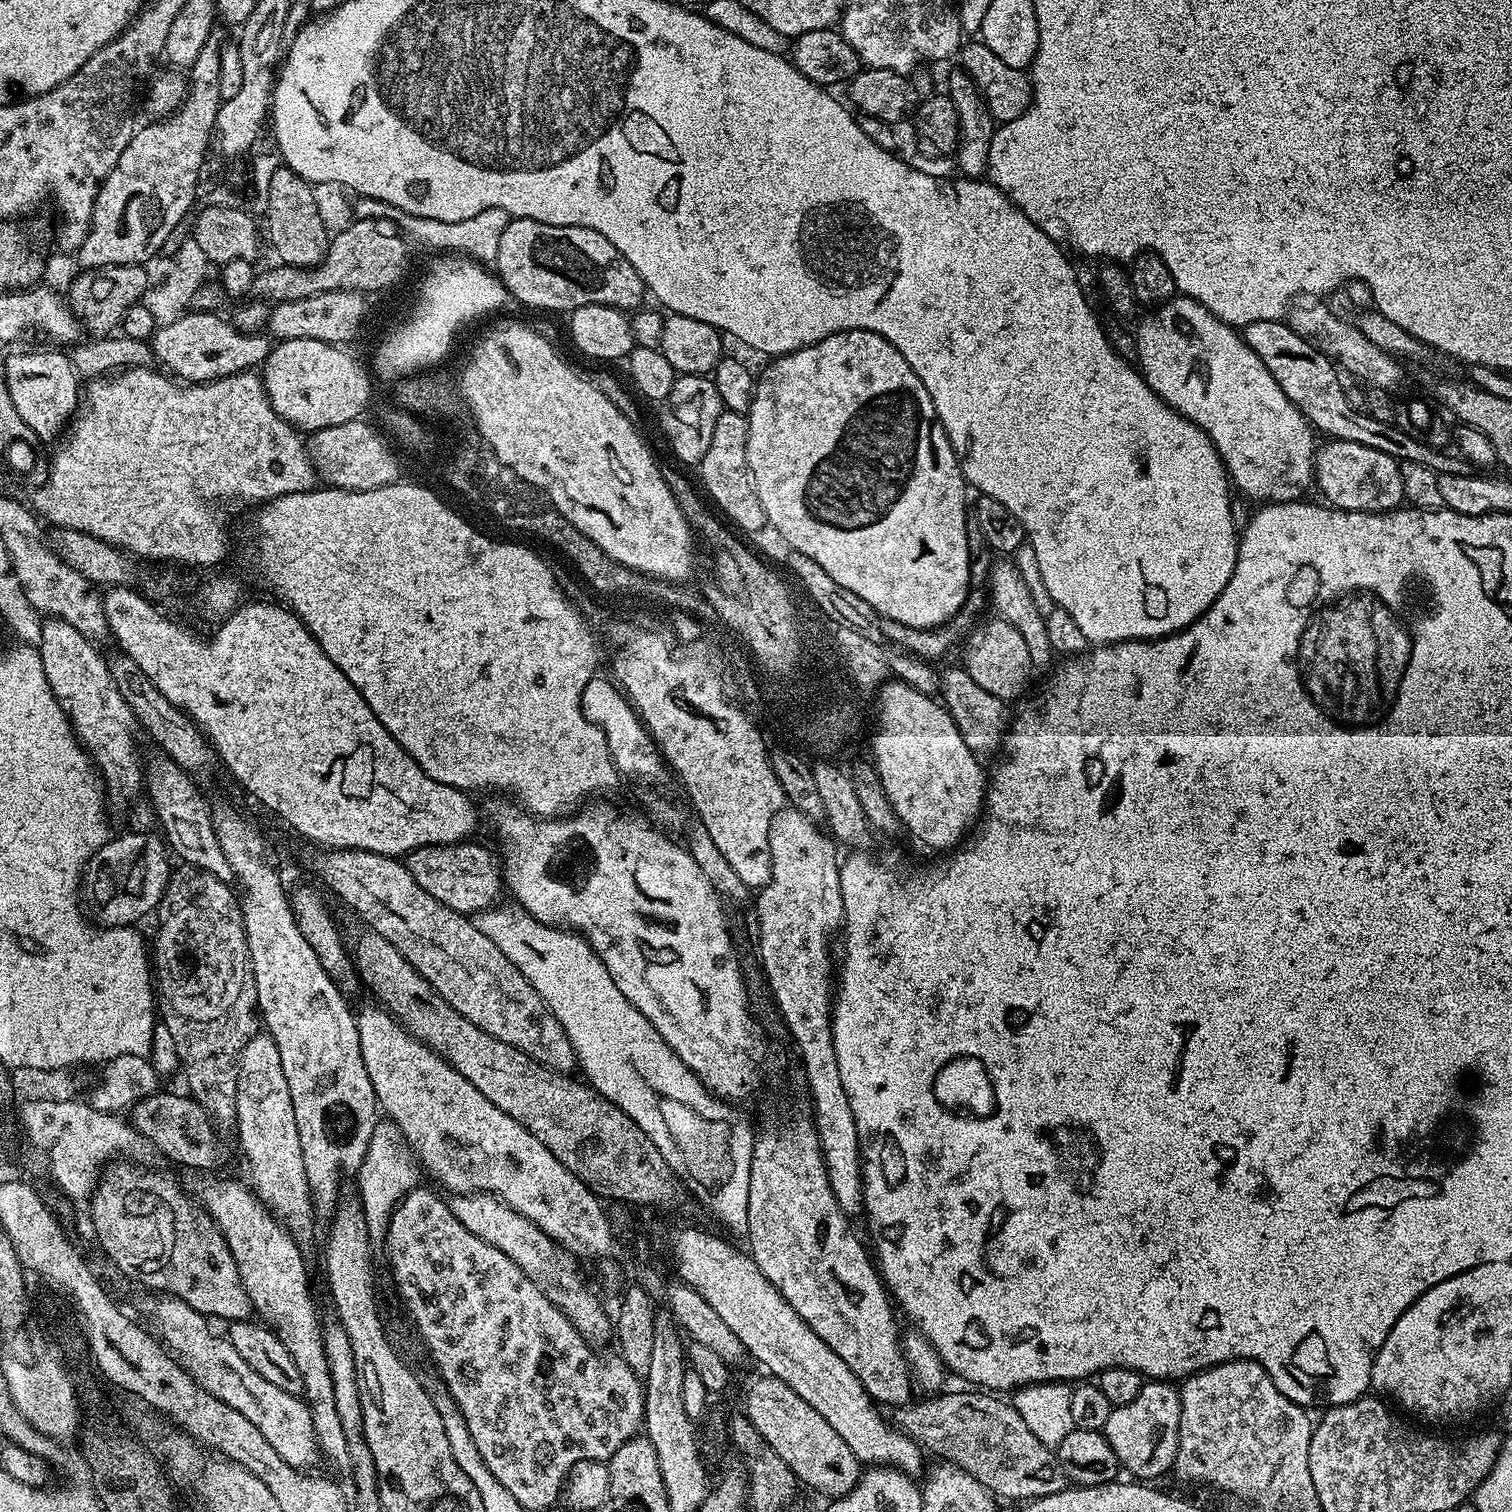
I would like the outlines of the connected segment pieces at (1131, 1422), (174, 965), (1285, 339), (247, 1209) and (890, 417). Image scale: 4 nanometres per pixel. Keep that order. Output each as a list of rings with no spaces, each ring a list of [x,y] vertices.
[[[1149,1379],[1134,1402],[1113,1407],[1102,1431],[1121,1469],[1125,1473],[1129,1472],[1129,1477],[1140,1482],[1156,1482],[1159,1476],[1171,1473],[1176,1466],[1180,1433],[1179,1387],[1166,1380]]]
[[[186,863],[171,869],[171,876],[168,880],[158,909],[160,916],[160,929],[156,932],[156,952],[154,948],[154,980],[158,985],[158,1016],[162,1021],[162,1028],[168,1031],[168,1036],[172,1039],[172,1044],[176,1047],[176,1056],[184,1063],[184,1076],[188,1079],[187,1091],[193,1100],[199,1102],[209,1117],[217,1125],[236,1123],[236,1079],[238,1078],[238,1066],[240,1065],[240,1055],[250,1042],[250,1038],[257,1035],[258,1029],[258,1009],[256,1007],[256,983],[254,982],[254,966],[250,962],[250,946],[246,946],[246,930],[244,929],[244,919],[240,913],[240,902],[237,893],[232,893],[233,885],[221,880],[214,874],[210,874],[201,868],[195,868]]]
[[[1284,320],[1250,322],[1242,329],[1242,335],[1246,346],[1250,346],[1250,350],[1254,350],[1258,358],[1262,358],[1262,366],[1266,366],[1270,374],[1274,374],[1274,382],[1282,386],[1282,394],[1286,394],[1286,398],[1294,402],[1296,409],[1308,419],[1317,433],[1325,432],[1325,437],[1333,440],[1358,442],[1362,446],[1370,446],[1370,450],[1382,450],[1382,454],[1390,454],[1390,458],[1398,462],[1418,462],[1437,474],[1473,474],[1473,465],[1463,456],[1439,452],[1438,449],[1423,444],[1419,435],[1411,431],[1403,432],[1396,424],[1378,422],[1378,418],[1369,416],[1367,411],[1360,409],[1359,412],[1348,401],[1348,396],[1340,385],[1341,373],[1334,367],[1333,361],[1319,352],[1311,340],[1294,334],[1292,327]]]
[[[212,1180],[201,1190],[199,1203],[223,1234],[255,1313],[285,1344],[301,1372],[302,1396],[312,1411],[321,1457],[336,1468],[347,1469],[350,1446],[346,1442],[346,1430],[342,1430],[342,1418],[338,1418],[338,1410],[334,1406],[334,1382],[326,1360],[322,1325],[316,1317],[316,1304],[308,1289],[308,1268],[304,1265],[304,1256],[296,1245],[299,1244],[297,1239],[257,1198],[255,1191],[244,1184],[236,1180]]]
[[[861,328],[835,332],[822,338],[822,342],[775,357],[769,367],[758,376],[756,393],[752,395],[752,405],[746,415],[750,426],[746,442],[748,472],[752,475],[758,502],[762,502],[765,521],[786,538],[790,548],[812,558],[839,586],[868,603],[877,617],[885,616],[886,619],[893,620],[896,624],[905,624],[908,628],[936,630],[947,624],[968,596],[968,579],[972,576],[974,563],[974,557],[967,546],[967,507],[964,502],[966,481],[950,438],[936,416],[934,402],[926,386],[922,386],[922,378],[914,374],[910,362],[906,362],[906,358],[902,358],[902,354],[898,354],[898,350],[894,350],[894,346],[890,346],[890,342],[886,342],[886,338],[878,334]]]

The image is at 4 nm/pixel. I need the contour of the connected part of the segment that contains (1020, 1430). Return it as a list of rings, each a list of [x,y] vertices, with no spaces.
[[[968,1390],[972,1392],[948,1392],[933,1395],[933,1400],[924,1400],[921,1404],[909,1402],[891,1409],[890,1420],[901,1432],[911,1436],[917,1444],[929,1453],[937,1452],[940,1458],[956,1464],[966,1473],[977,1479],[996,1498],[1005,1496],[1008,1500],[1027,1502],[1037,1500],[1046,1494],[1058,1494],[1063,1488],[1069,1487],[1070,1481],[1064,1474],[1064,1466],[1060,1463],[1057,1453],[1038,1438],[1034,1438],[1030,1426],[1022,1419],[1022,1414],[1007,1399],[993,1394],[988,1390]]]

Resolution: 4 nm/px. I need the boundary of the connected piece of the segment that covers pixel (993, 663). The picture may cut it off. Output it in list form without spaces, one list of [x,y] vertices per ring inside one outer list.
[[[1001,618],[985,619],[968,635],[967,644],[963,645],[964,660],[962,667],[982,686],[982,690],[990,690],[990,694],[999,700],[1011,702],[1015,696],[1023,697],[1024,683],[1028,675],[1034,672],[1030,660],[1029,647],[1022,634],[1018,632],[1010,621]]]

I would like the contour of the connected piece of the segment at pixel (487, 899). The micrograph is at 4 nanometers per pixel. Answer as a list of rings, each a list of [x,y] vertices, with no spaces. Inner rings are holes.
[[[476,842],[427,844],[408,853],[406,863],[418,886],[451,910],[465,914],[484,912],[493,907],[502,890],[502,864],[497,853]]]

